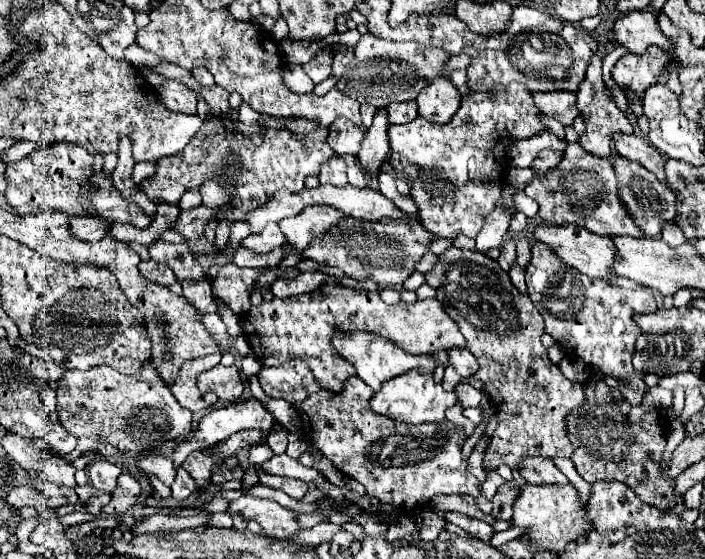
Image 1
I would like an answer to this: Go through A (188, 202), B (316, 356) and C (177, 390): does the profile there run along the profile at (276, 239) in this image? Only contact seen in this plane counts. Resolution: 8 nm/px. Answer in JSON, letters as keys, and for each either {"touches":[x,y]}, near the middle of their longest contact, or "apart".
{"A":"apart","B":"apart","C":"apart"}

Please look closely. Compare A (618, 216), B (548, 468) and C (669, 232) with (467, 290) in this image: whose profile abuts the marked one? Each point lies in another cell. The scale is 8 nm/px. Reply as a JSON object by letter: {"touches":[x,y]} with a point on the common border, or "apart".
{"A":"apart","B":{"touches":[532,456]},"C":"apart"}

